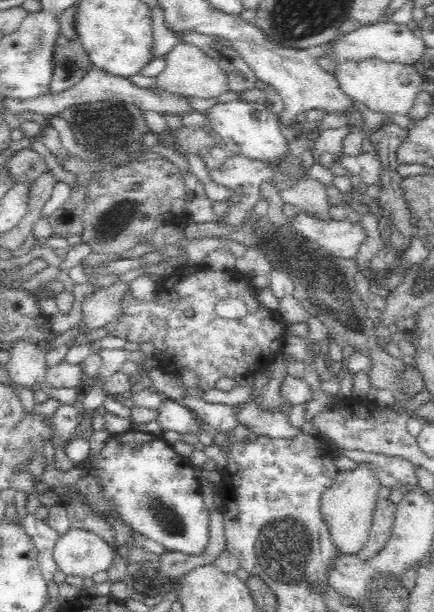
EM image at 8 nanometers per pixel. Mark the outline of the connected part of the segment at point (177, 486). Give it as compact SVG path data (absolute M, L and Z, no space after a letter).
M131 429L118 440L108 438L92 470L76 482L76 490L88 496L90 507L104 514L112 512L108 502L114 502L130 528L156 540L167 551L199 555L210 544L210 509L202 499L195 464L188 464L190 460L179 456L162 436Z

